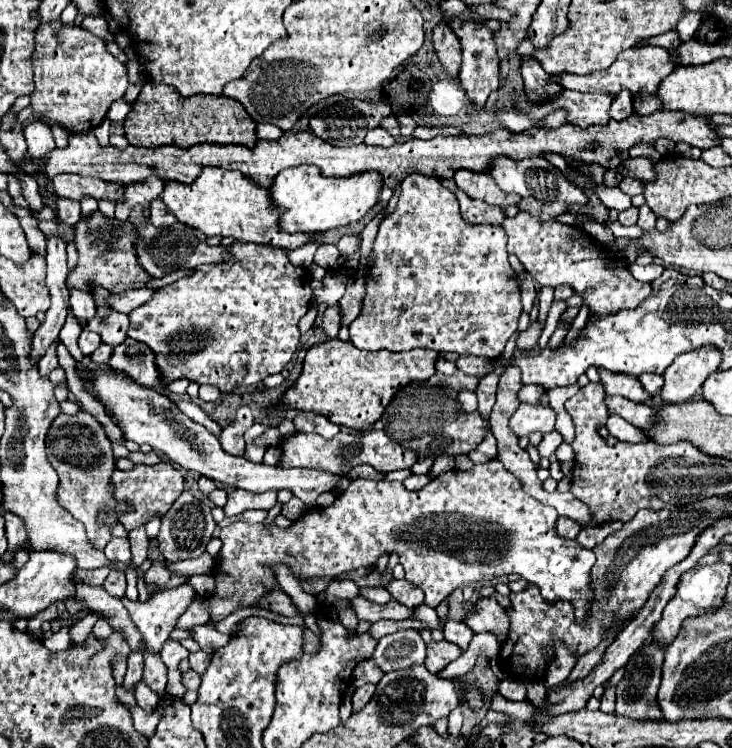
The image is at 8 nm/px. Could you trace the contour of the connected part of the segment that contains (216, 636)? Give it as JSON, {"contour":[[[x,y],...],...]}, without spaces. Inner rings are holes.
{"contour":[[[200,625],[200,627],[192,627],[190,629],[190,637],[200,645],[200,649],[204,649],[206,653],[214,653],[216,649],[224,647],[224,643],[228,643],[230,635],[218,633],[212,625]]]}

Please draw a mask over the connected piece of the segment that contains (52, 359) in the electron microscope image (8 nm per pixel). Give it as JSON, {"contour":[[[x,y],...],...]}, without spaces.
{"contour":[[[56,341],[56,343],[52,343],[52,347],[48,347],[48,351],[44,353],[44,357],[42,357],[42,359],[40,359],[40,363],[38,363],[38,367],[40,367],[40,375],[44,375],[44,377],[48,377],[48,375],[50,375],[50,371],[58,367],[58,359],[56,359],[56,345],[58,345],[58,341]]]}

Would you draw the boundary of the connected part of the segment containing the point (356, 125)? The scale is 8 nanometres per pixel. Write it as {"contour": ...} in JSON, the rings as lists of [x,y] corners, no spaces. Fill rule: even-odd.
{"contour":[[[332,95],[324,103],[326,103],[324,109],[310,115],[310,131],[332,145],[344,145],[344,147],[364,143],[366,133],[374,125],[380,125],[380,121],[392,113],[390,103],[384,101],[362,101],[362,99],[346,99],[340,95]]]}

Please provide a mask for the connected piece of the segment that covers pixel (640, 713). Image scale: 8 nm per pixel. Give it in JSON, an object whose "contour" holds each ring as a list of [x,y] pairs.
{"contour":[[[646,647],[644,653],[642,649],[632,655],[632,659],[626,663],[626,675],[624,679],[616,685],[616,715],[632,717],[632,719],[662,719],[656,693],[660,687],[660,677],[662,677],[662,663],[664,663],[664,649],[660,647]]]}

